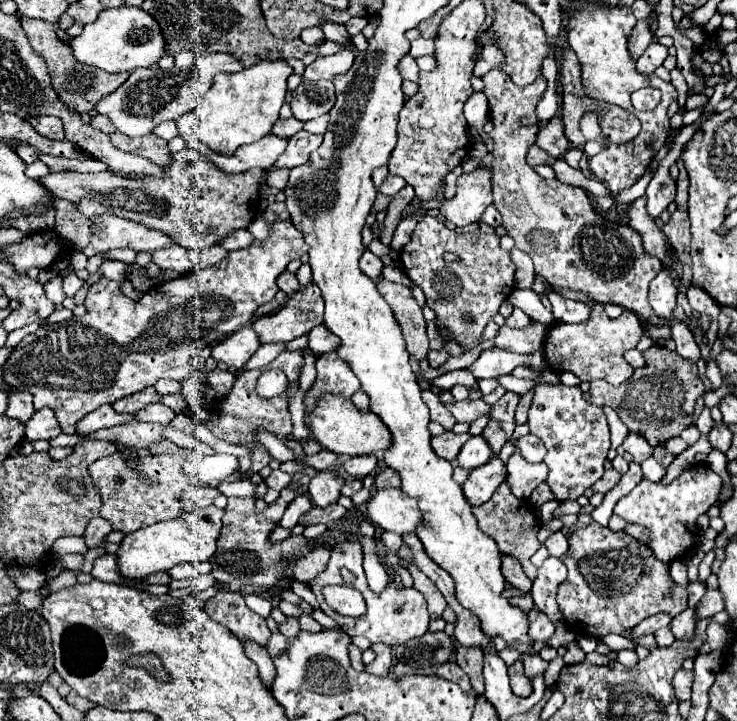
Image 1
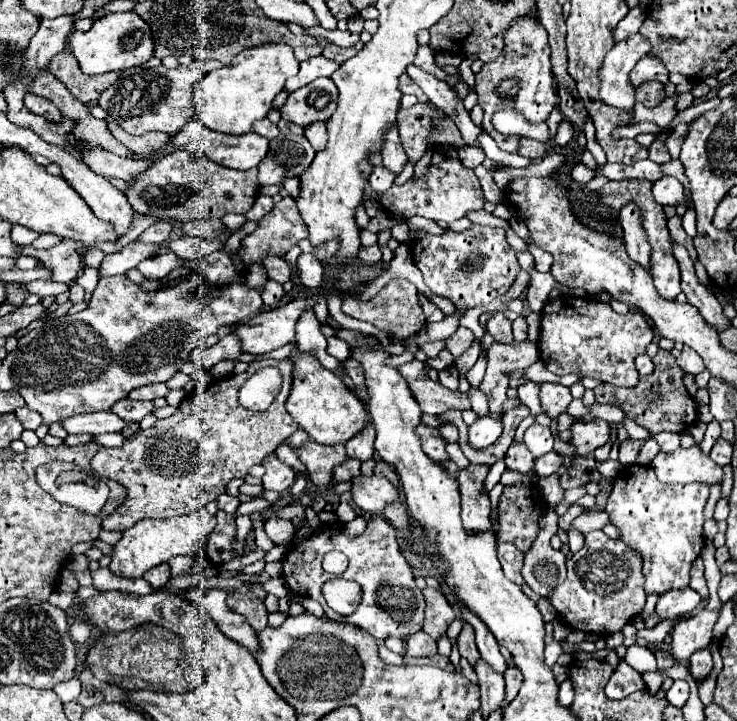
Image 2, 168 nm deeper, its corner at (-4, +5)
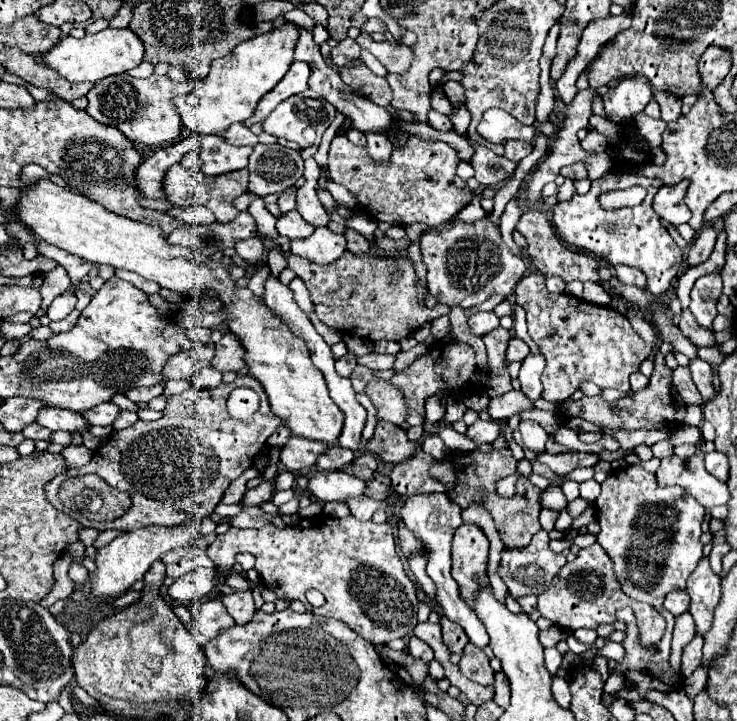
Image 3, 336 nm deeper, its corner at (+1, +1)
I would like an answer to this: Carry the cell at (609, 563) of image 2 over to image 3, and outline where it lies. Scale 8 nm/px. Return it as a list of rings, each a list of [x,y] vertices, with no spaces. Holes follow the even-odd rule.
[[[597,542],[589,548],[583,548],[575,556],[575,560],[567,562],[559,570],[547,592],[539,594],[537,600],[537,610],[543,618],[549,618],[555,626],[571,632],[579,628],[595,630],[599,624],[613,624],[617,610],[623,606],[631,606],[631,598],[625,596],[625,592],[619,588],[613,560],[607,556],[607,552],[603,552]]]

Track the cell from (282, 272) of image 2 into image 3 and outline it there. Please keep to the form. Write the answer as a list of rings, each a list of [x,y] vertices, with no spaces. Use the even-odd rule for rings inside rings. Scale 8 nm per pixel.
[[[253,236],[249,240],[239,240],[235,242],[235,250],[237,254],[247,260],[247,262],[255,262],[257,266],[263,264],[263,254],[265,254],[265,246],[263,240],[259,236]]]

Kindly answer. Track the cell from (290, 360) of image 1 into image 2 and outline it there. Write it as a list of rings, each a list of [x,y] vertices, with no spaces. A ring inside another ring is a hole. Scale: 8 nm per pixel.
[[[288,360],[250,362],[248,372],[234,374],[226,380],[216,380],[208,388],[196,390],[192,396],[182,400],[180,408],[170,418],[156,420],[154,426],[142,430],[142,442],[138,438],[128,438],[120,448],[100,448],[98,454],[90,460],[94,472],[98,472],[102,478],[114,478],[116,482],[128,488],[128,500],[120,508],[116,508],[110,516],[104,518],[104,528],[124,532],[144,518],[174,518],[174,516],[196,512],[204,508],[208,502],[216,500],[232,478],[244,478],[250,466],[262,464],[262,460],[268,454],[272,454],[282,444],[284,438],[288,438],[292,432],[298,430],[298,424],[284,408],[290,388],[292,388],[292,364]],[[264,366],[278,368],[284,378],[284,384],[280,394],[276,396],[276,400],[266,412],[250,412],[238,404],[236,394],[244,384],[244,380]]]

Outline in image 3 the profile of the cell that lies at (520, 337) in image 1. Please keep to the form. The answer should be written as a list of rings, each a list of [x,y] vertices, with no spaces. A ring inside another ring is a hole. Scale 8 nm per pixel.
[[[479,312],[469,318],[469,328],[475,336],[485,336],[487,332],[499,328],[499,316],[495,312]]]

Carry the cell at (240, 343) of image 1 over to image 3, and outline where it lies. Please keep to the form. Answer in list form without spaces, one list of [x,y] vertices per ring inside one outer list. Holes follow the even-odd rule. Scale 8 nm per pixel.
[[[213,344],[193,346],[191,350],[185,350],[185,352],[171,356],[167,366],[163,368],[163,376],[167,380],[183,380],[183,378],[189,380],[201,368],[211,366],[213,358],[215,358],[215,346]]]

